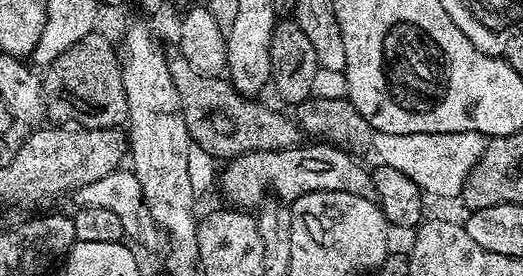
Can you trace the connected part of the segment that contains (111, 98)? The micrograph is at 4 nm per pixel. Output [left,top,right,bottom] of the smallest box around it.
[43,33,128,128]

